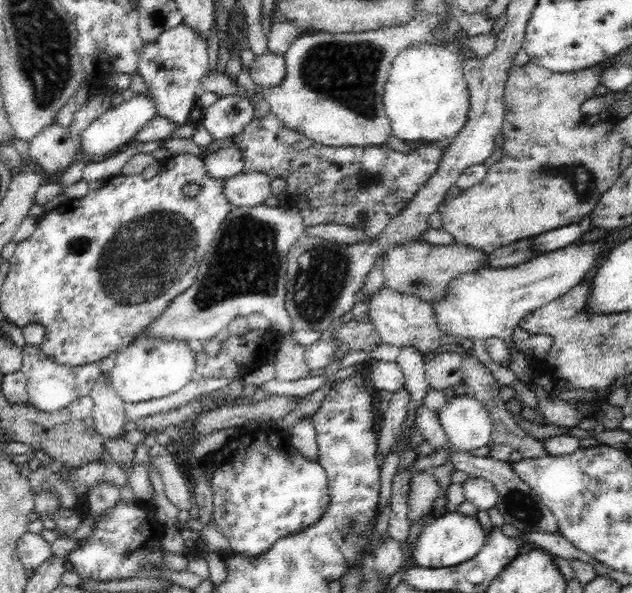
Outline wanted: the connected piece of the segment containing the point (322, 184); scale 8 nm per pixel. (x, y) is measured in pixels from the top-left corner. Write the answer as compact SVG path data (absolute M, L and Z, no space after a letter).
M270 113L246 124L231 144L240 148L244 156L242 172L264 172L271 180L286 180L288 198L285 204L298 208L305 226L342 224L349 228L363 228L368 236L376 237L434 176L447 143L424 144L408 154L382 146L330 148L289 130L278 116Z

